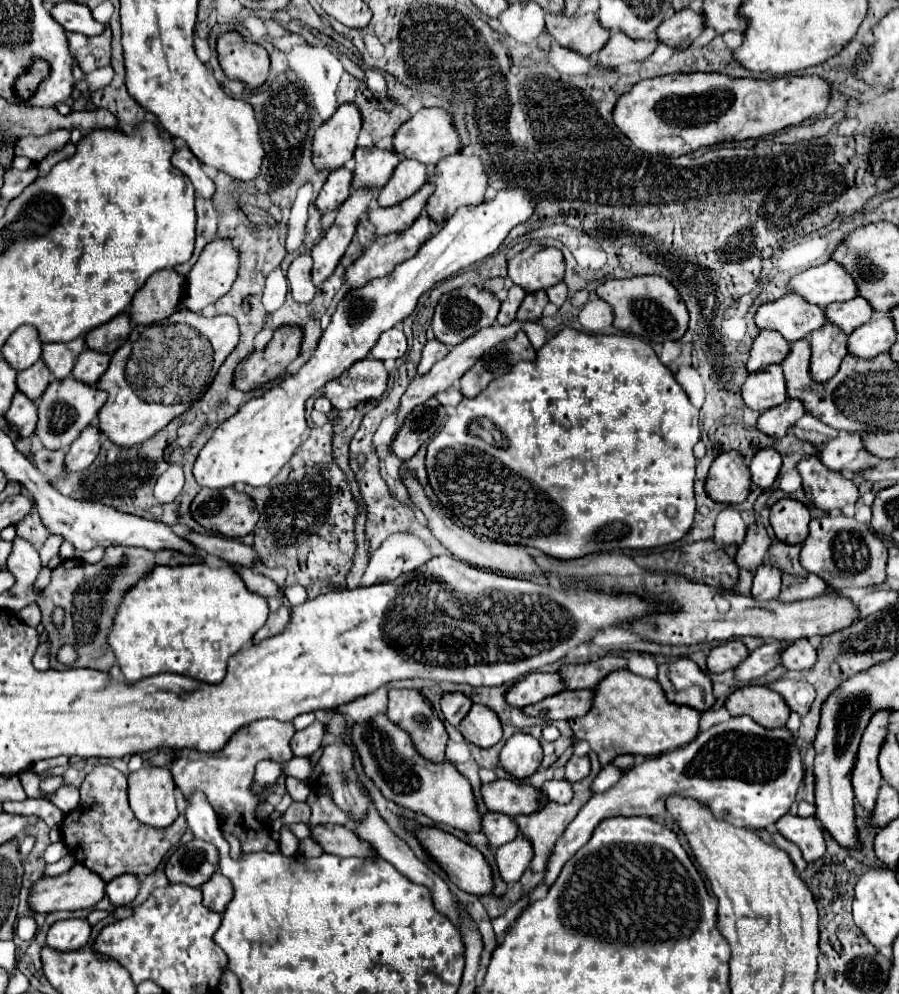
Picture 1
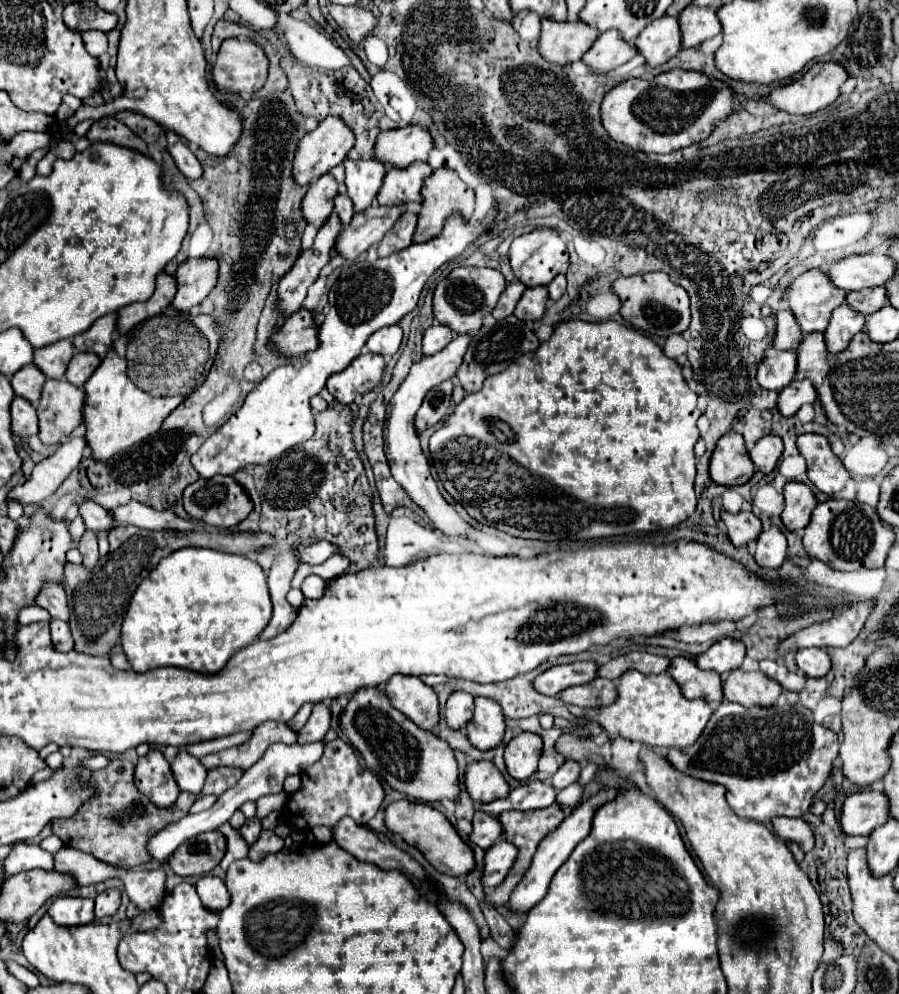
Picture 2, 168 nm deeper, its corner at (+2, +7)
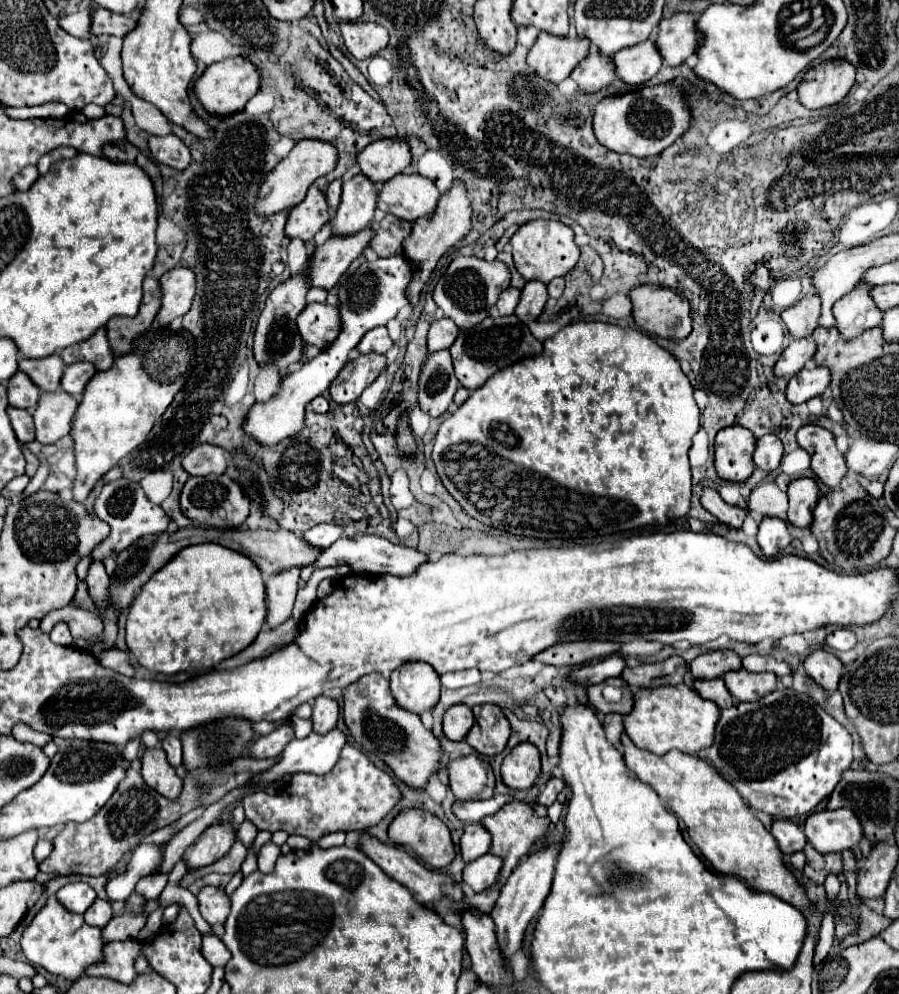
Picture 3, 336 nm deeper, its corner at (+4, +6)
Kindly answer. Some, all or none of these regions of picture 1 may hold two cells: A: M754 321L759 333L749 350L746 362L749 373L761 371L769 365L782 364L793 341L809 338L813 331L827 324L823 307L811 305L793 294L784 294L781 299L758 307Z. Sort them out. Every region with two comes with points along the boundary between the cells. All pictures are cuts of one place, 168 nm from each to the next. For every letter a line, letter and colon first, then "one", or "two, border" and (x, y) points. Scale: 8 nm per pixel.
A: two, border (759, 331), (775, 329), (790, 344)

